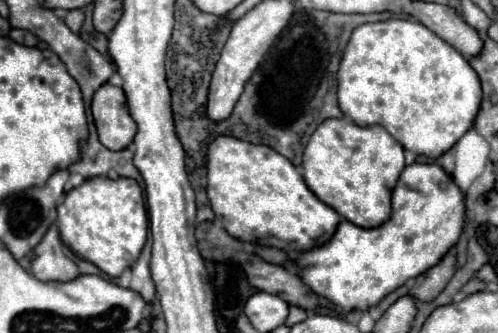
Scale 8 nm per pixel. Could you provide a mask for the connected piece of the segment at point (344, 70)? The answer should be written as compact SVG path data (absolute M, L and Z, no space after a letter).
M412 19L364 23L352 31L338 79L338 105L356 125L382 125L404 149L438 159L470 127L480 109L480 81L470 63Z

